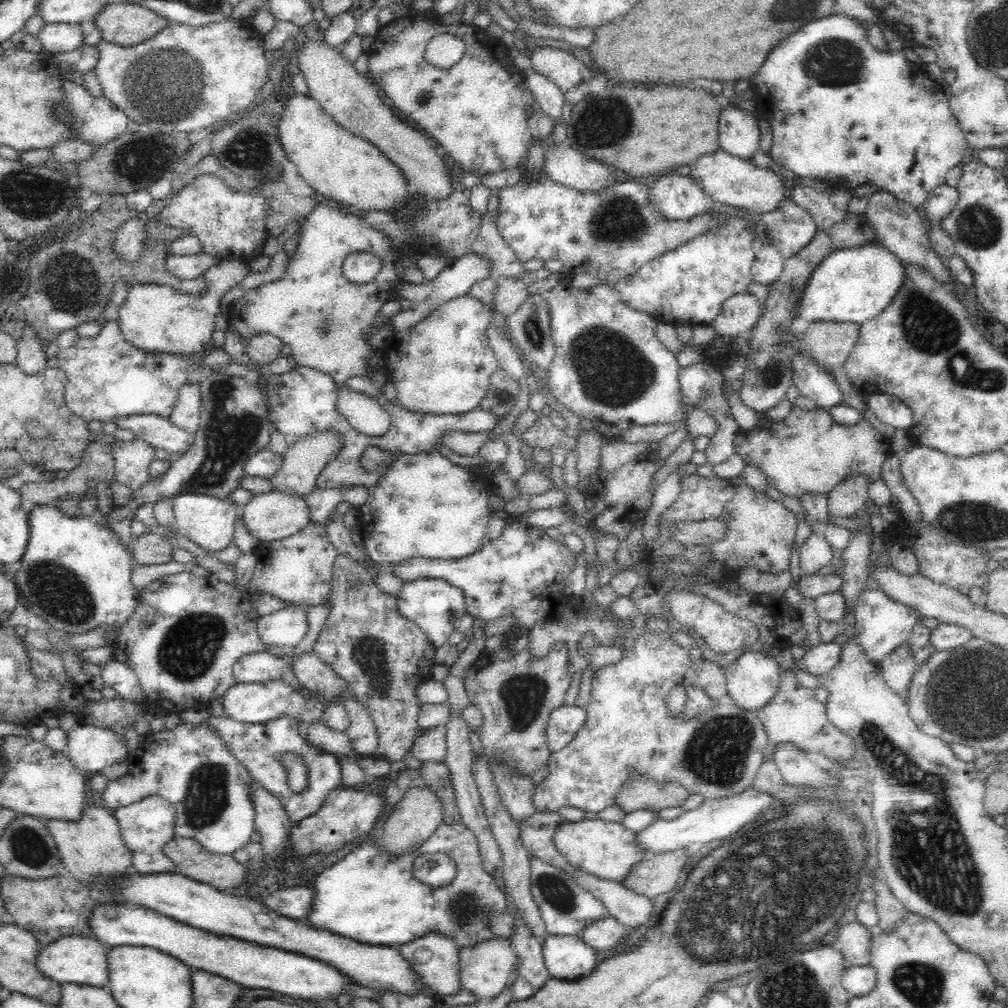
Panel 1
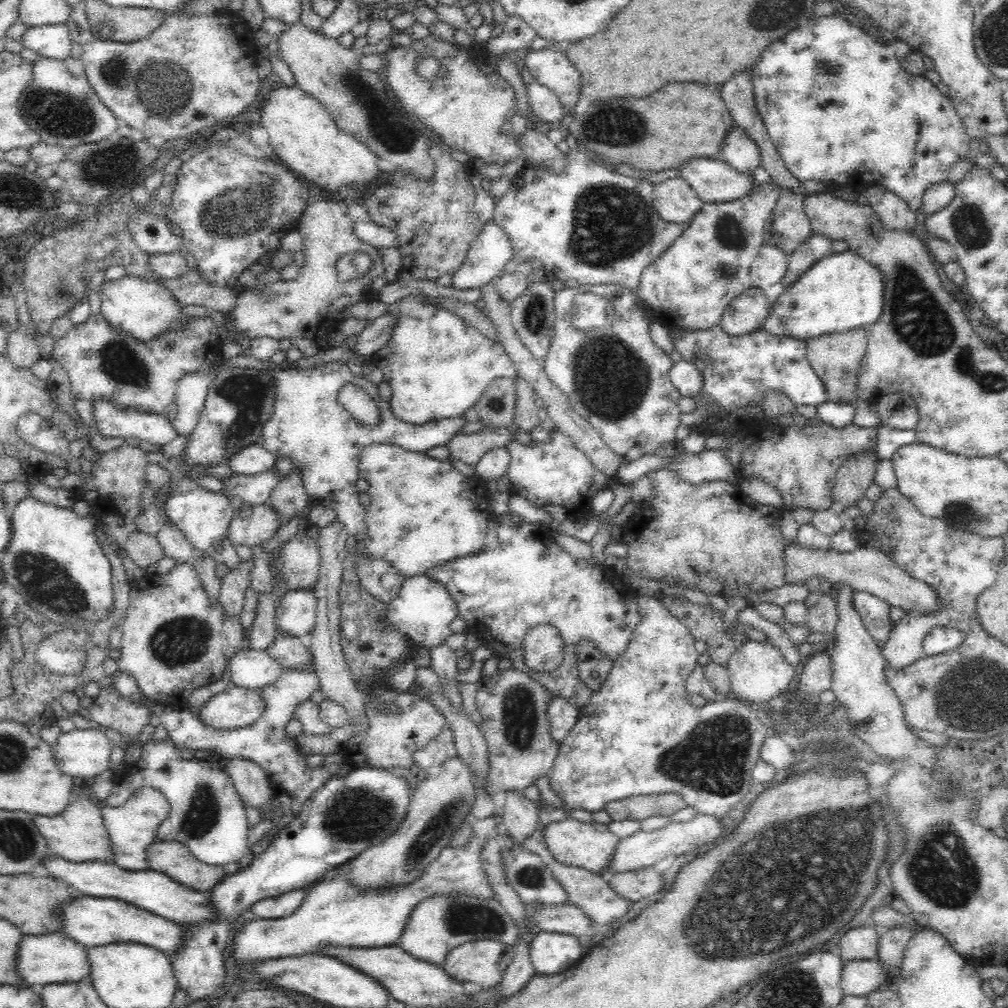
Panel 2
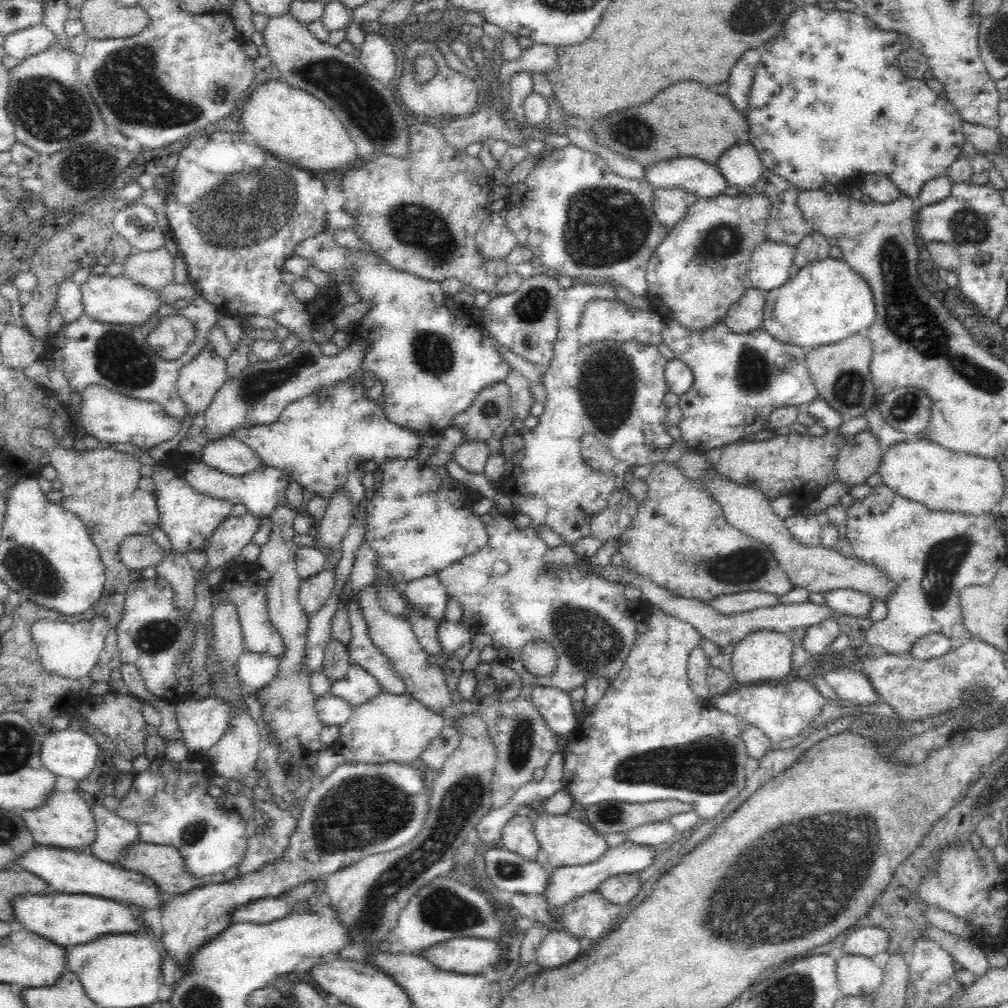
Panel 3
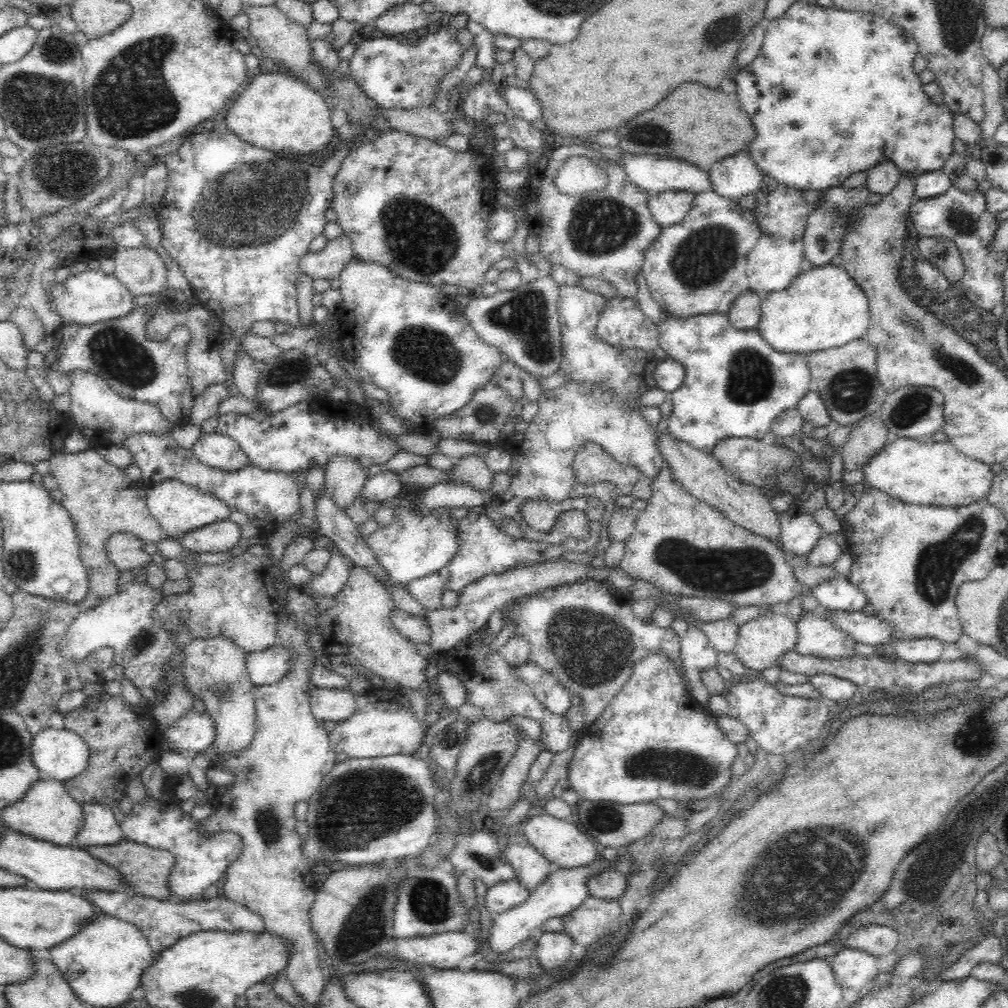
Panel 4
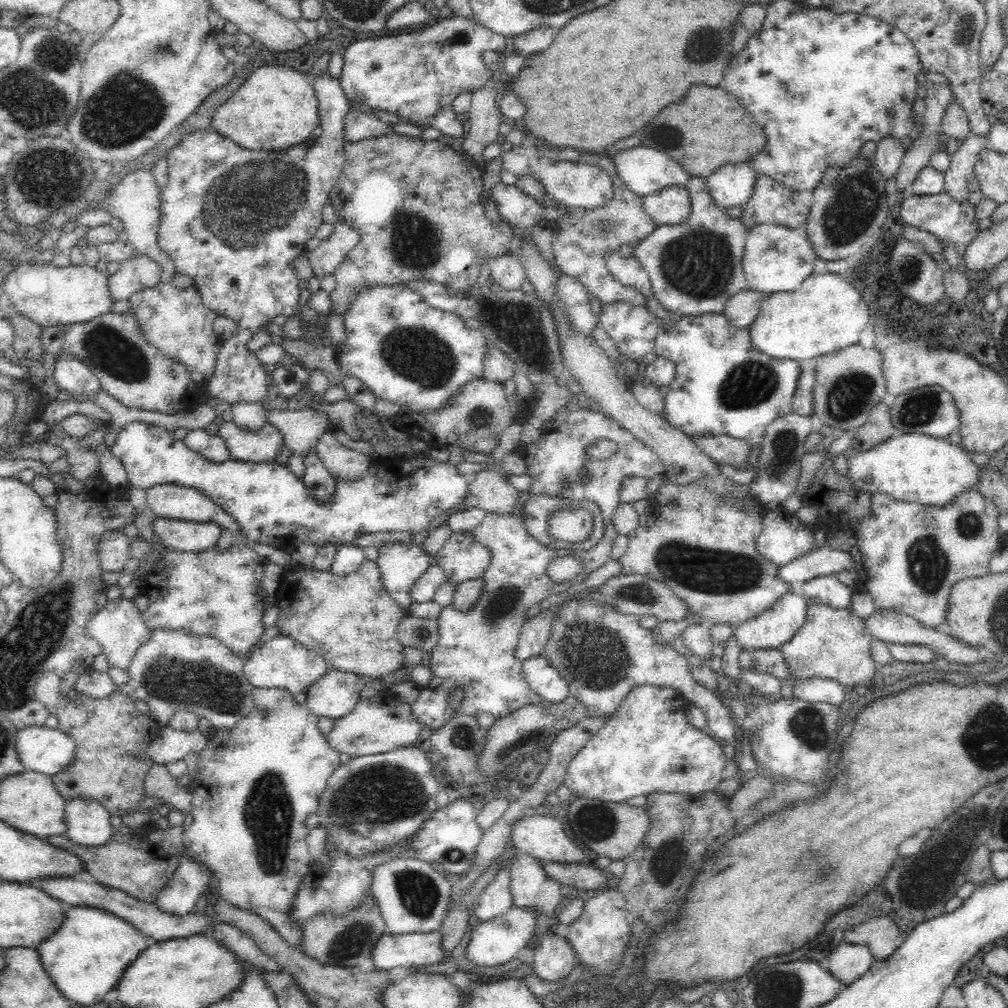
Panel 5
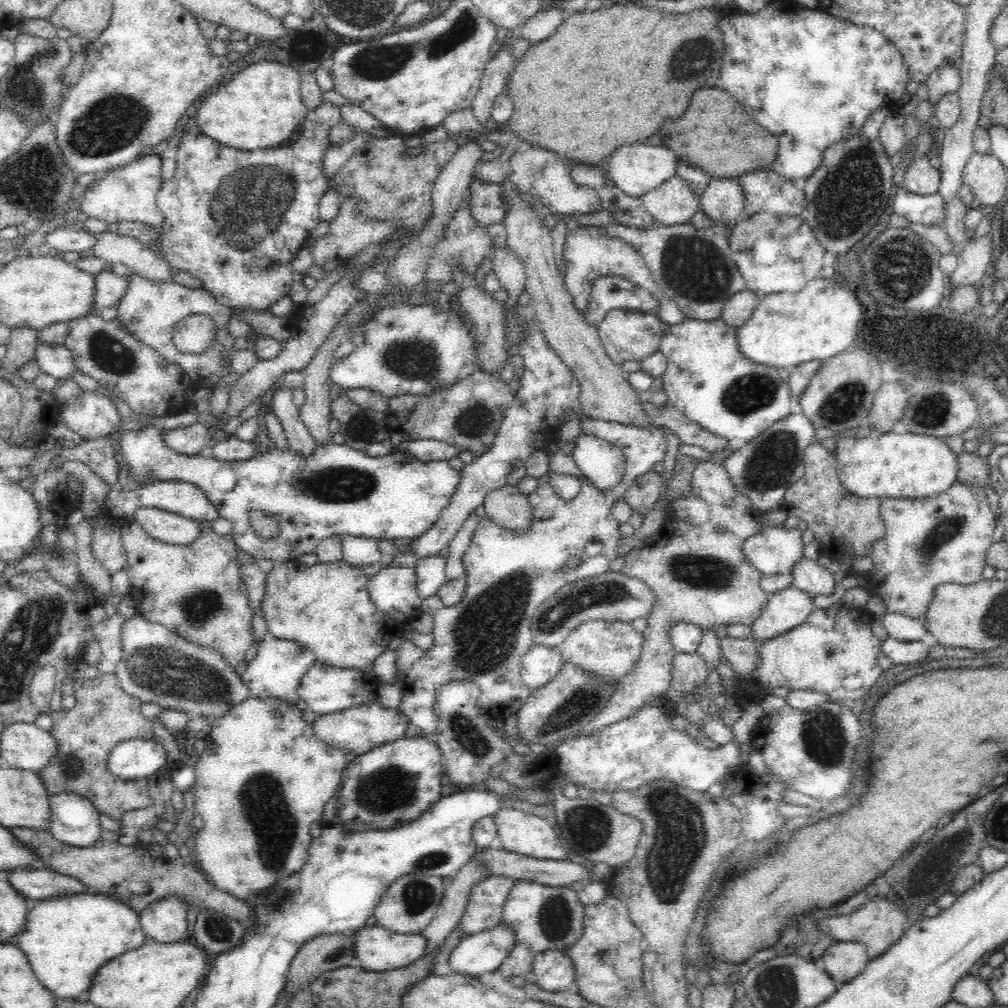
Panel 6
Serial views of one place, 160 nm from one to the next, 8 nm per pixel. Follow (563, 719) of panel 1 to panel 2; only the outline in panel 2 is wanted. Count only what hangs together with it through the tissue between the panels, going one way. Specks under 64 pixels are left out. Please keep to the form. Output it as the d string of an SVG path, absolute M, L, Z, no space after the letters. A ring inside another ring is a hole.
M554 695L550 704L546 706L546 717L548 717L549 731L552 738L561 743L578 722L580 713L579 706L572 705L566 699Z

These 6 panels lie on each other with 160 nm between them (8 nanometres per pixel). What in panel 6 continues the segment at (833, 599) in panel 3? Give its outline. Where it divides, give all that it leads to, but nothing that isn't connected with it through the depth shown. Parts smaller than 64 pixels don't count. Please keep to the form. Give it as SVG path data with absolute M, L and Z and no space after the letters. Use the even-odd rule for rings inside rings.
M799 559L790 570L792 587L798 588L812 597L832 595L834 591L833 575L818 564L818 560Z

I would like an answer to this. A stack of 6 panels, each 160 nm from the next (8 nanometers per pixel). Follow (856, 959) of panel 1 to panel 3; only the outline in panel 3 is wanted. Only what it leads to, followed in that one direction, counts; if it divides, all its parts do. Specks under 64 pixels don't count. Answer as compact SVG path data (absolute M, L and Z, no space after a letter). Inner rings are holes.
M854 927L848 931L848 936L843 940L844 953L848 954L860 954L868 958L872 958L875 954L880 954L881 952L889 952L893 943L890 942L889 931L884 930L880 927Z

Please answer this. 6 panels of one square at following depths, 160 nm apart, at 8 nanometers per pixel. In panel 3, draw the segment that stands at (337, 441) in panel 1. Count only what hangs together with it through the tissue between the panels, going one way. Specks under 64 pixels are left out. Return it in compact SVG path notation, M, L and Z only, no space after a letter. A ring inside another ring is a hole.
M287 503L274 510L269 516L272 518L274 528L272 528L270 540L261 546L257 561L263 583L266 585L265 595L269 617L282 637L284 654L279 658L279 672L276 678L266 687L257 689L254 697L261 704L261 717L270 729L270 735L266 740L278 745L278 754L280 754L285 777L296 777L298 786L301 786L306 779L313 777L312 773L315 775L313 768L320 754L327 748L320 737L326 725L319 720L315 707L316 695L310 689L312 673L304 669L310 615L306 614L298 601L302 580L296 567L298 547L292 540L295 535L293 520L299 511L290 509Z

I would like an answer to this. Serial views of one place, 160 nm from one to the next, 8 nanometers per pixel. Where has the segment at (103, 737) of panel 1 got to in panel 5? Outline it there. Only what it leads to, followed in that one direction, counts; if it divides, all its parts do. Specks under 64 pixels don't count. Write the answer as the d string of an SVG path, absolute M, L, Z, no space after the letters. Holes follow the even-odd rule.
M26 726L16 732L16 755L24 771L56 774L74 758L74 741L59 728Z

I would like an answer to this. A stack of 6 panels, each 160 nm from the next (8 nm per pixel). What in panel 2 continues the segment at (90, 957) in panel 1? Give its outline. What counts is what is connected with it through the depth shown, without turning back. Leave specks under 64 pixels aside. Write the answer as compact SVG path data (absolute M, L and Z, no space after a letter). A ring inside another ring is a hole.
M62 932L46 934L23 934L16 952L16 973L25 986L38 988L41 985L78 982L90 977L90 965L86 957L85 946L66 937Z

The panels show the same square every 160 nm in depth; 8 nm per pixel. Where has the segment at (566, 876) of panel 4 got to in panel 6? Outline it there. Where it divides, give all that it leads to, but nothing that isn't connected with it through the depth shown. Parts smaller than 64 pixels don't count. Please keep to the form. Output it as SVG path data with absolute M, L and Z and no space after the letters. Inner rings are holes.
M506 925L462 937L447 961L450 973L477 977L483 972L492 972L504 962L512 948L514 931Z

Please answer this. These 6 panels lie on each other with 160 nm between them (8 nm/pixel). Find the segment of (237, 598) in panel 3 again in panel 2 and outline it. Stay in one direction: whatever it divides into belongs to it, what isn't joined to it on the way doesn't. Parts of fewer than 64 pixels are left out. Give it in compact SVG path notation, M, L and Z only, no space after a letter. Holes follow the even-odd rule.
M276 626L274 640L264 652L276 660L283 669L306 669L313 666L313 656L303 639Z

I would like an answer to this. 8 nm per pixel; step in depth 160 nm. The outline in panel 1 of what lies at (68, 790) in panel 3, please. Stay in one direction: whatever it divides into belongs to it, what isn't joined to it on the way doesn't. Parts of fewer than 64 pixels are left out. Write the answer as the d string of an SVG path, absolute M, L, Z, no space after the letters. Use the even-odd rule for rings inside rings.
M85 805L82 810L82 817L78 820L44 820L44 825L58 849L62 863L66 864L74 878L89 885L89 888L96 888L102 892L104 902L114 900L110 891L110 880L112 876L126 874L130 869L130 851L126 850L120 827L116 818L106 808Z

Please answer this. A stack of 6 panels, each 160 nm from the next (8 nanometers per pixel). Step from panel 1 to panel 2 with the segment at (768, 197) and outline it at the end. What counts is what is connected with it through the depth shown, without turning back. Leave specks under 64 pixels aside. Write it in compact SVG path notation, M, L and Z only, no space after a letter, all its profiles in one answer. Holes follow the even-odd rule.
M692 158L676 170L676 178L682 178L703 202L737 200L758 186L752 174L736 172L717 158Z

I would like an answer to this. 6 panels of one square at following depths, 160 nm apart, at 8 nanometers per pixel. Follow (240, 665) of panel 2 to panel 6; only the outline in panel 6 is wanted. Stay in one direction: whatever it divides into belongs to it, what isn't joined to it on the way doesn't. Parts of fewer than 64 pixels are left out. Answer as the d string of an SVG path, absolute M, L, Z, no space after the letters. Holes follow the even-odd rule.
M269 636L259 645L255 657L250 662L241 680L248 687L248 696L266 701L284 701L301 705L298 684L308 668L317 662L317 654L296 641L287 641Z

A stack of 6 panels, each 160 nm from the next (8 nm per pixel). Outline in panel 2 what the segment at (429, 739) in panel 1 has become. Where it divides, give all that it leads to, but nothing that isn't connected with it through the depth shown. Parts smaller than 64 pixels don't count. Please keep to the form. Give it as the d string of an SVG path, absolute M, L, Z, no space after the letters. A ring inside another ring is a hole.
M445 726L437 737L413 754L413 762L418 771L424 774L431 766L441 766L443 762L454 756L457 756L457 748L453 739L453 730Z

